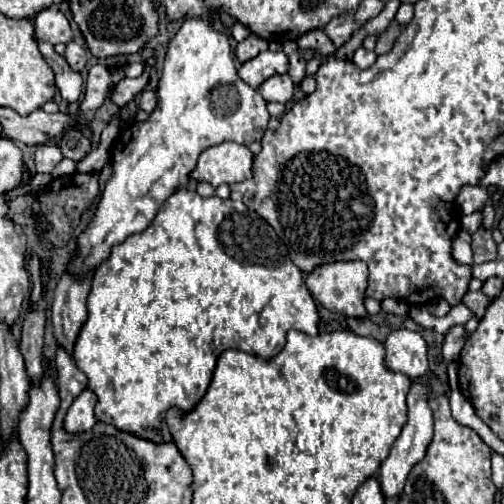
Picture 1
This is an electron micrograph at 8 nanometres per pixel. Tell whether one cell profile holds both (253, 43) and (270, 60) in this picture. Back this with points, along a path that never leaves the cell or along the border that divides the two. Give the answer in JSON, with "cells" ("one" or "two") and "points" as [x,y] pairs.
{"cells":"two","points":[[237,65],[250,61],[253,57],[257,57],[261,51],[269,48]]}

